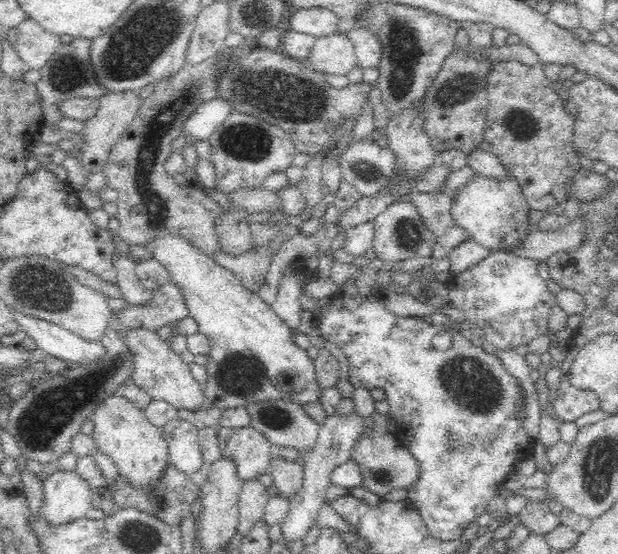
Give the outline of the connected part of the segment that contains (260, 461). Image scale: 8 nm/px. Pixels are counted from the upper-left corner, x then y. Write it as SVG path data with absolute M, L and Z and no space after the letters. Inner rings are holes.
M254 427L217 429L221 454L236 463L242 482L269 473L275 448L264 434Z

